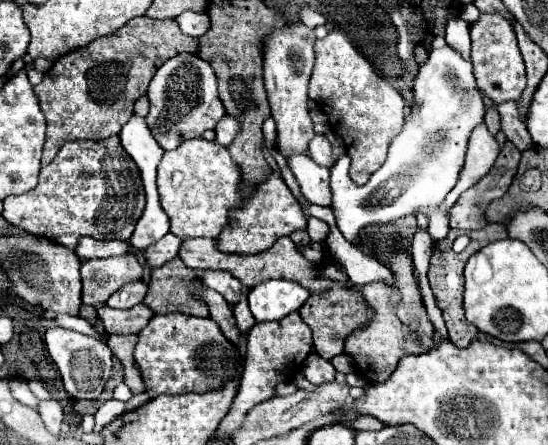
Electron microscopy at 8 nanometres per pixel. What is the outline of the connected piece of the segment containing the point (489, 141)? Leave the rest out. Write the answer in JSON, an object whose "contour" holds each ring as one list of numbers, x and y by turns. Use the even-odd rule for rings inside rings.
{"contour":[[483,123,471,135,465,169,461,171,461,179,459,179,457,187,447,195,441,210,449,210,463,191,473,187,479,179,483,179,489,173,489,169,493,167,497,155,499,155,499,145,497,145,495,137,491,137,491,133,487,131,487,125]]}

